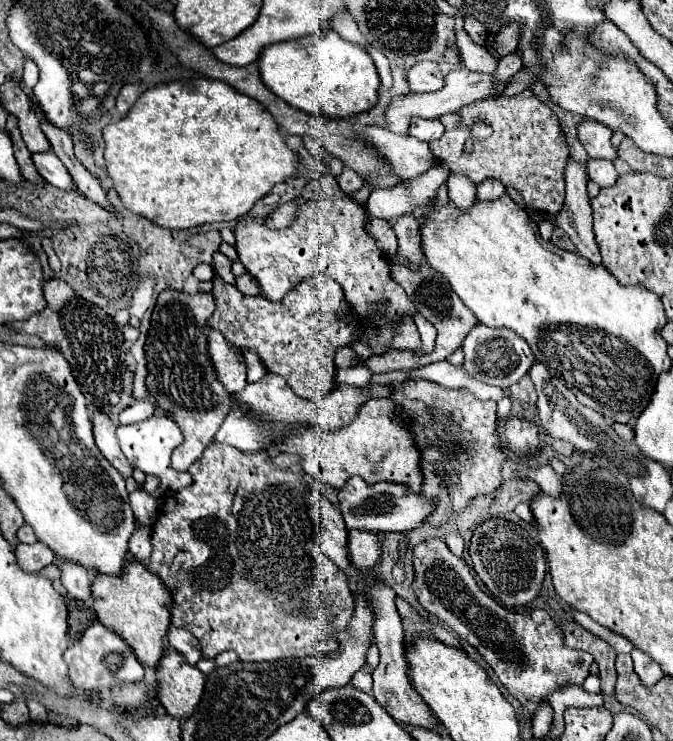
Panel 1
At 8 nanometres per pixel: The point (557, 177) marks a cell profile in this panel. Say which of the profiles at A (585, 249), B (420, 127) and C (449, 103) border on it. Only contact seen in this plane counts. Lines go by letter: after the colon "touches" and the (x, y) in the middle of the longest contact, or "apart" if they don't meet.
A: touches (564, 189)
B: touches (437, 138)
C: touches (480, 100)

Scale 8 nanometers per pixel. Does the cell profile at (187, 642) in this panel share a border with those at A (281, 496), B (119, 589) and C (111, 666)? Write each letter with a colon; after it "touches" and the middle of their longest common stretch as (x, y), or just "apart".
A: touches (191, 634)
B: touches (165, 634)
C: apart

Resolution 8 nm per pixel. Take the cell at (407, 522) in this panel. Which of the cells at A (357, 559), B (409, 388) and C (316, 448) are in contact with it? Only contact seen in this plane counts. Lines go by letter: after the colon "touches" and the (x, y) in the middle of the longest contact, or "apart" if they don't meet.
A: touches (364, 529)
B: touches (429, 499)
C: touches (378, 482)

